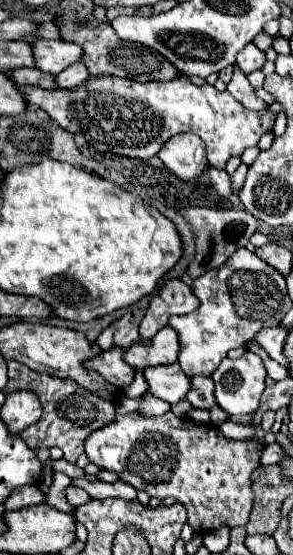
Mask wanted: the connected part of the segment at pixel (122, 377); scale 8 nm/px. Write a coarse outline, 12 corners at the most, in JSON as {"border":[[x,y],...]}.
{"border":[[113,347],[85,361],[107,383],[125,389],[135,369]]}

